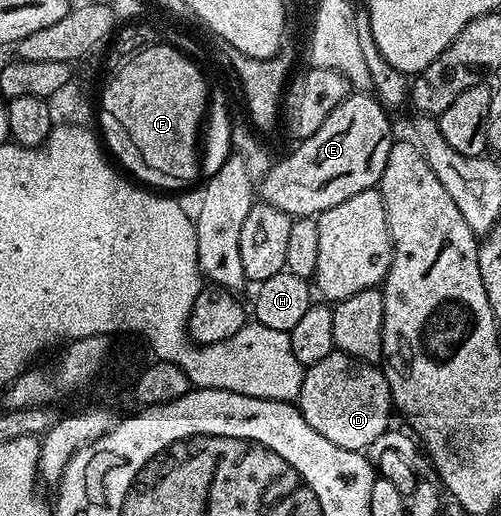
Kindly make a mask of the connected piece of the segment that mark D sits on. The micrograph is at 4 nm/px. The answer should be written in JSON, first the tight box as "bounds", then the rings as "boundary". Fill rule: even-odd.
{"bounds":[298,352,394,452],"boundary":[[[339,352],[327,354],[318,360],[318,364],[305,369],[298,409],[306,424],[310,424],[314,432],[322,432],[330,444],[361,452],[367,451],[374,440],[385,437],[388,417],[394,414],[390,388],[384,379],[383,369],[379,365]]]}

